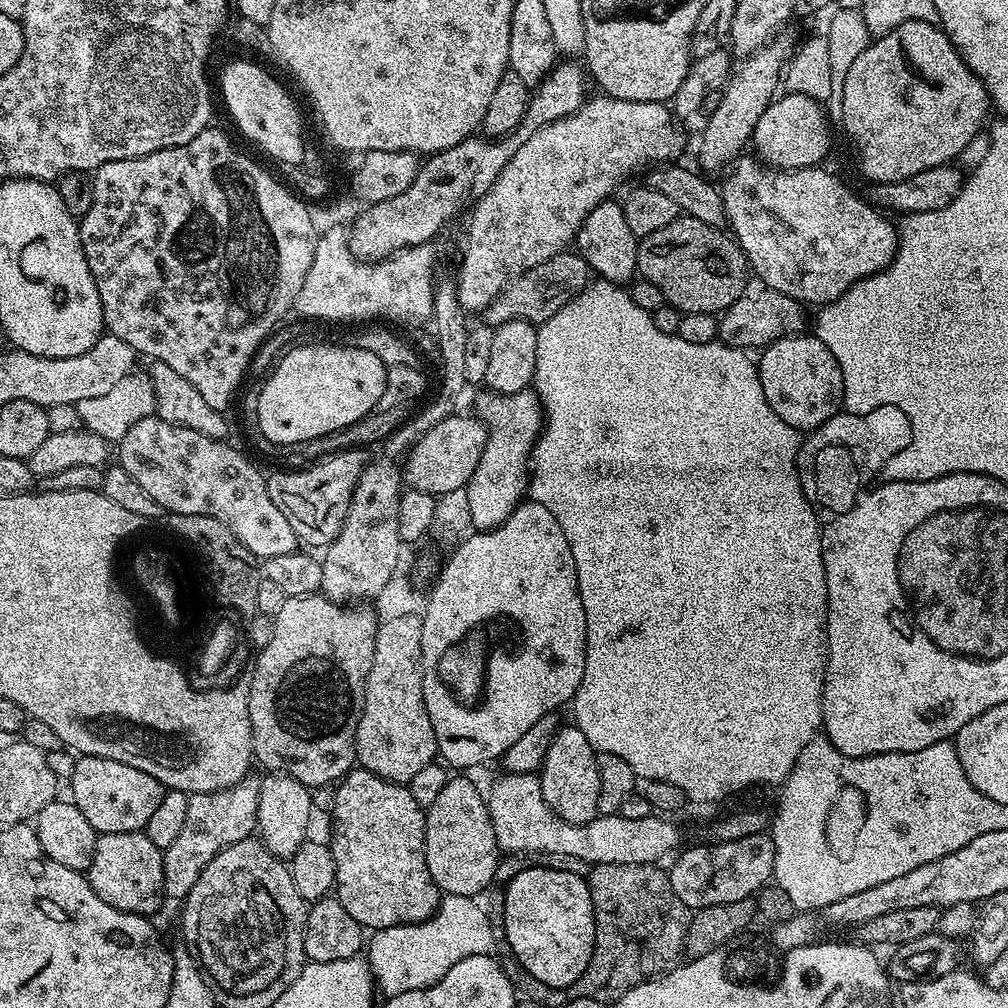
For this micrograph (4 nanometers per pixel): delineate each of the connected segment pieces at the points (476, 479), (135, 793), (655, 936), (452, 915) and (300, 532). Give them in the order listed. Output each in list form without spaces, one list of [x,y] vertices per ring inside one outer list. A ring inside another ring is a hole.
[[[535,391],[509,396],[488,394],[479,415],[490,429],[482,458],[468,480],[468,519],[476,530],[496,528],[526,496],[526,468],[544,423],[544,409]],[[524,464],[524,468],[523,468]]]
[[[81,755],[74,766],[74,774],[70,781],[72,787],[71,803],[86,814],[86,822],[90,822],[97,834],[105,832],[139,832],[150,822],[158,802],[162,802],[166,791],[158,778],[150,778],[150,774],[142,774],[142,770],[134,770],[134,766],[126,766],[126,762],[114,762],[101,756]]]
[[[598,864],[588,872],[586,879],[592,895],[592,908],[596,911],[596,949],[592,951],[584,973],[572,983],[572,996],[600,1000],[600,992],[604,988],[626,993],[626,986],[632,987],[632,982],[638,982],[638,978],[642,984],[640,974],[646,972],[640,968],[662,966],[664,972],[664,966],[674,968],[677,965],[677,959],[684,952],[690,909],[684,905],[682,898],[678,898],[678,894],[674,894],[674,886],[670,886],[670,878],[663,867],[660,869],[656,864]]]
[[[445,895],[436,913],[429,920],[423,920],[420,924],[399,924],[393,928],[379,929],[373,935],[376,937],[373,940],[371,937],[366,944],[366,963],[372,970],[379,991],[381,988],[384,991],[383,995],[389,997],[419,988],[431,988],[462,958],[489,955],[493,951],[494,943],[488,913],[476,903],[477,901],[470,896]]]
[[[360,450],[337,452],[307,468],[299,470],[276,470],[273,476],[267,477],[268,493],[286,514],[286,522],[294,526],[294,534],[297,541],[308,544],[321,544],[327,546],[334,542],[334,538],[340,532],[344,519],[348,513],[348,507],[352,501],[352,495],[356,489],[356,483],[364,473],[366,459]]]

